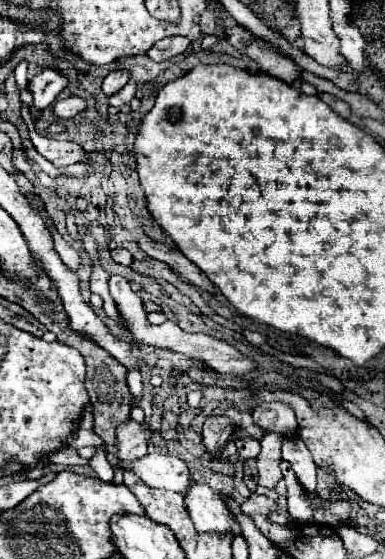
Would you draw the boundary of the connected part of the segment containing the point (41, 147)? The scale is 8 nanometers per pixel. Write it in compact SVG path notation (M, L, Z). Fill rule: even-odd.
M21 103L20 112L28 127L29 138L33 141L35 149L45 159L49 159L55 167L65 167L65 165L71 165L71 163L79 163L79 161L83 161L87 157L85 151L77 143L57 141L57 139L49 139L45 135L39 135L35 129L34 121L27 104Z

